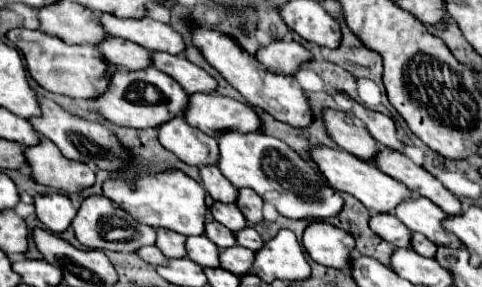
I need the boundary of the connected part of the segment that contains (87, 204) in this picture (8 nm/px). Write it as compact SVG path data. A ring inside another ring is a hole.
M88 196L82 200L80 210L76 218L72 220L72 228L80 244L88 248L98 248L98 250L114 250L114 252L136 252L140 246L154 244L154 228L138 224L132 216L128 216L118 204L114 204L106 196Z

